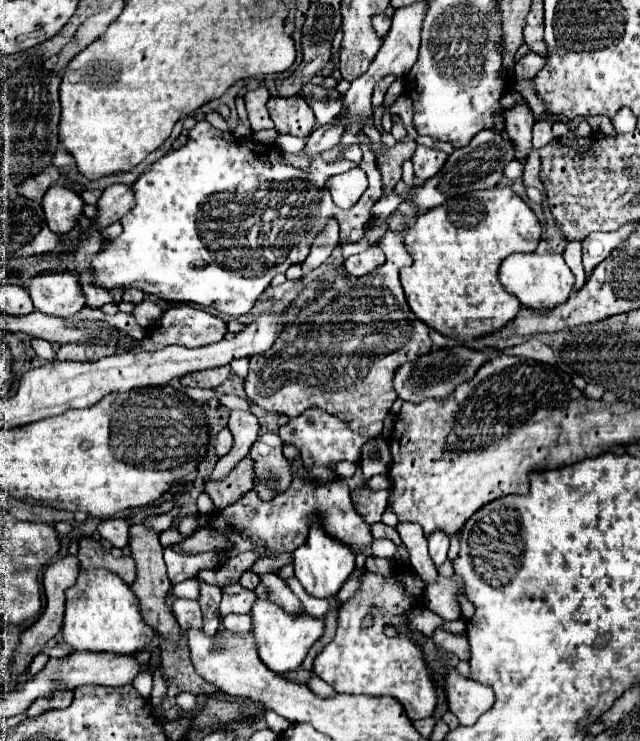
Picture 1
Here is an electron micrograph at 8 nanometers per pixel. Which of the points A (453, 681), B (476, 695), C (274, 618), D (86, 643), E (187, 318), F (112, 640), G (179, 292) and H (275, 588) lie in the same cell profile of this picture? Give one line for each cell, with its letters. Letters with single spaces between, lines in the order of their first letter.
A B
C
D F
E
G
H

